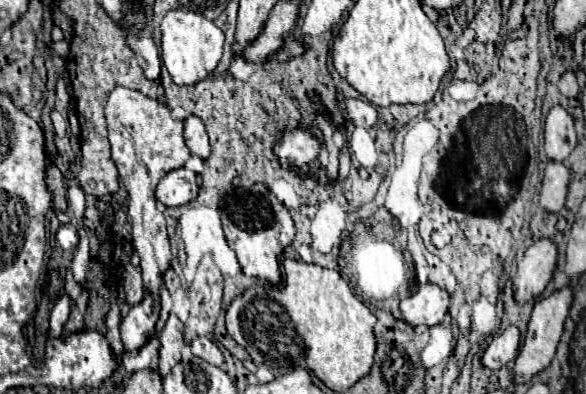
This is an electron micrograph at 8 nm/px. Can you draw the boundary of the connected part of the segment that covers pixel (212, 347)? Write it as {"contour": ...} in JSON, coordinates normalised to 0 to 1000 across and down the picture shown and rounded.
{"contour":[[[336,858],[326,868],[326,888],[333,904],[346,909],[350,919],[363,924],[363,929],[381,929],[384,909],[381,909],[381,893],[370,883],[370,873],[357,858]]]}

